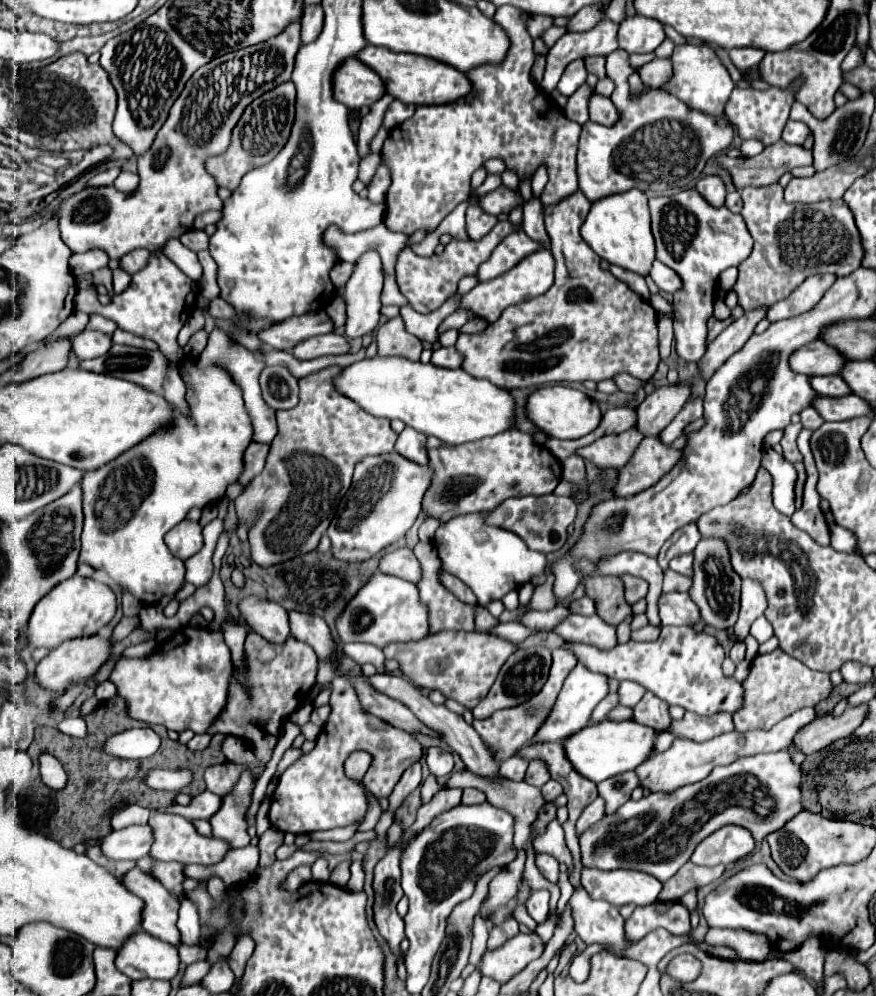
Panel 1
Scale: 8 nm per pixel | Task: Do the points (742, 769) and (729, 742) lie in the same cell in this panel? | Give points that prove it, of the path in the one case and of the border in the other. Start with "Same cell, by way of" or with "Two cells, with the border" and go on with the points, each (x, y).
Two cells, with the border (666, 793), (677, 791), (686, 785), (698, 783), (698, 781), (706, 779), (716, 767), (730, 765), (730, 763), (742, 759), (742, 757), (791, 749)

